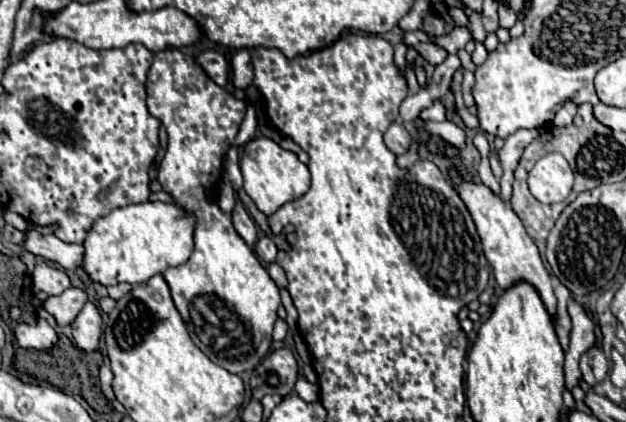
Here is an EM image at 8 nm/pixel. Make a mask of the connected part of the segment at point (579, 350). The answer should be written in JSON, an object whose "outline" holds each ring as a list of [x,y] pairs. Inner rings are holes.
{"outline":[[[578,301],[568,303],[568,313],[572,317],[572,333],[570,333],[570,349],[566,353],[564,369],[566,369],[566,387],[572,389],[582,379],[578,369],[580,355],[594,345],[594,323]]]}

